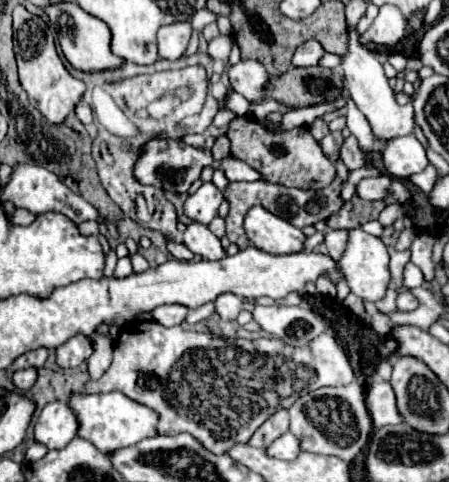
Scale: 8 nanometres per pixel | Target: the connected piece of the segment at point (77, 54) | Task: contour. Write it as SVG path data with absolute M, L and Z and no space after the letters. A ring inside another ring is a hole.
M58 3L46 9L48 17L52 23L58 23L58 41L62 47L64 57L68 59L68 63L84 73L102 73L108 69L118 69L122 67L124 59L116 57L110 51L110 29L104 21L92 17L90 13L86 13L84 9L80 9L76 3Z

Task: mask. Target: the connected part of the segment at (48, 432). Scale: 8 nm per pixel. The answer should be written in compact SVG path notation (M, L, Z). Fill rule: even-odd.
M54 401L48 403L34 425L34 441L46 445L48 449L62 449L76 437L78 421L68 403Z

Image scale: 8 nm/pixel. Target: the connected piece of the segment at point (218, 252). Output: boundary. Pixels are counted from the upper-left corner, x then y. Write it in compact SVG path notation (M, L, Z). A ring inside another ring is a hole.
M192 223L192 225L186 227L186 231L184 231L184 245L192 253L202 255L208 261L218 261L218 259L226 257L226 251L220 245L218 237L202 223Z

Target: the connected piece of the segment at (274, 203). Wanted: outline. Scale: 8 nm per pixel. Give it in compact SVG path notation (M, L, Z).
M342 159L334 161L334 167L336 167L336 179L324 187L324 189L290 189L290 187L284 187L284 185L274 185L274 183L268 183L268 181L254 181L254 183L246 183L246 181L236 181L236 183L230 183L224 191L224 197L228 199L230 203L230 213L226 217L226 235L232 243L236 243L240 249L248 247L250 241L248 237L244 235L244 227L242 227L242 221L244 221L244 215L248 213L250 207L254 205L262 205L264 209L272 211L274 215L286 219L288 223L292 223L294 227L302 229L306 225L314 225L322 219L328 219L332 213L336 213L340 207L342 207L342 197L340 197L340 191L348 179L348 169L344 165Z

